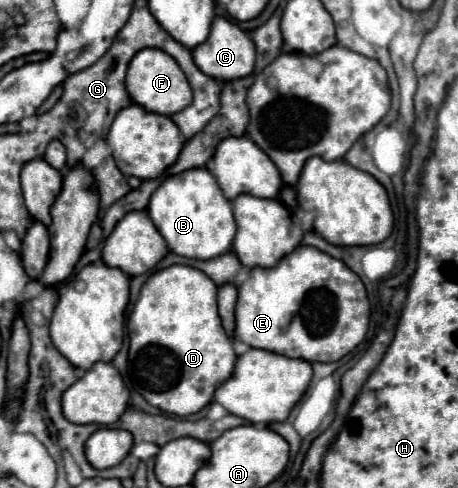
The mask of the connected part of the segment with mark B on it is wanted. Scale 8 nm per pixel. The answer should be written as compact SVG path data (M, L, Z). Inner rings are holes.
M190 168L186 172L168 176L152 194L148 216L162 232L168 248L186 258L210 260L226 254L236 232L232 204L222 196L218 182L206 168Z

